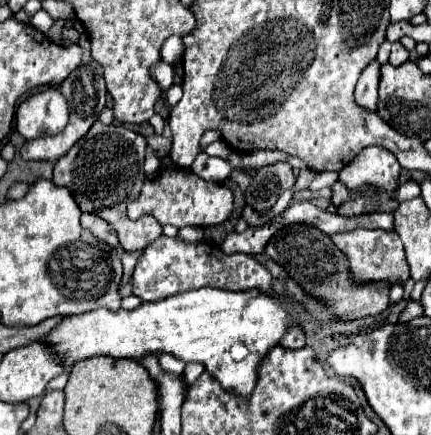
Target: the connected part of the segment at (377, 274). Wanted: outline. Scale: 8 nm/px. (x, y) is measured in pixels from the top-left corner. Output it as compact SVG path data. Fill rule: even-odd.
M355 229L351 233L343 233L343 235L333 235L335 245L347 255L349 263L351 263L351 271L355 275L357 281L383 281L387 279L389 283L395 281L407 281L409 279L409 265L405 261L405 251L401 247L401 239L397 235L397 231L367 231L367 229Z

